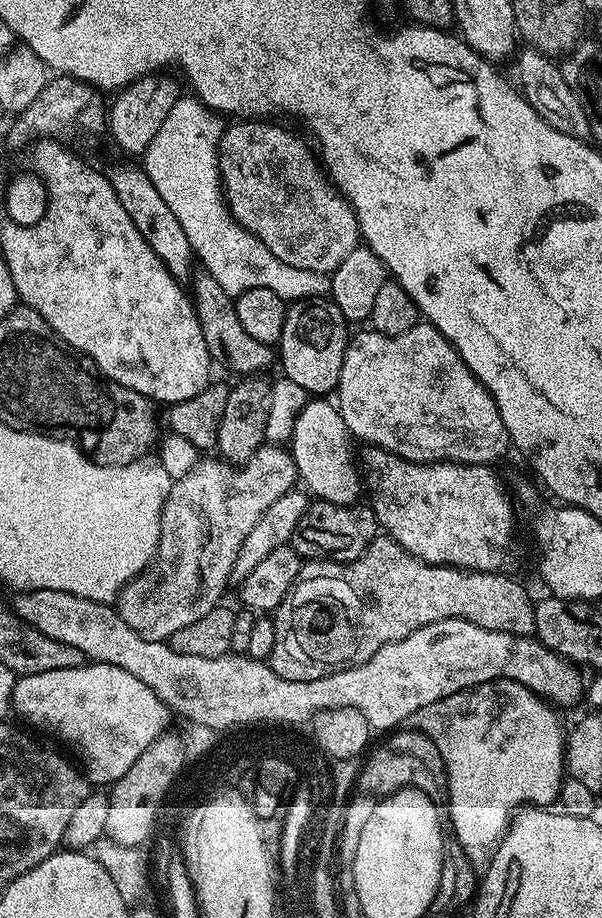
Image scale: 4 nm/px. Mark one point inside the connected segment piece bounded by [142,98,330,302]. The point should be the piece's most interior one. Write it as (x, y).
(182, 163)

